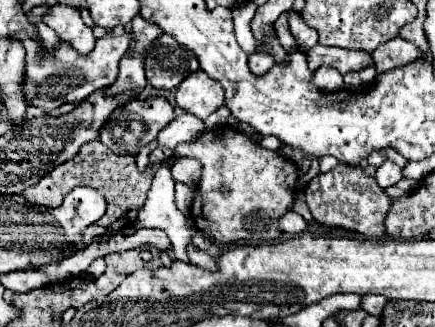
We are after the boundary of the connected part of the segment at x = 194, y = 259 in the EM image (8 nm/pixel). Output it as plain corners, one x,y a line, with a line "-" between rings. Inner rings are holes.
194,244
188,246
188,258
190,258
192,264
196,264
196,266
200,266
200,268
204,268
204,270
214,270
214,272
218,270
216,260
214,260
212,256
208,256
206,252
198,250

